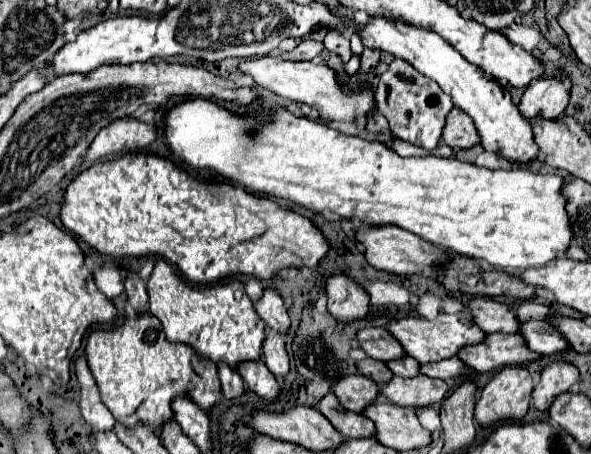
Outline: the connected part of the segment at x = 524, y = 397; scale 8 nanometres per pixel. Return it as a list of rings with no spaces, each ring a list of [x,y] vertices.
[[[505,366],[487,382],[475,406],[475,418],[481,426],[527,414],[533,392],[533,378],[525,366]]]

